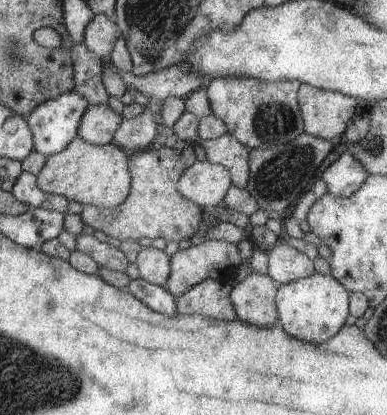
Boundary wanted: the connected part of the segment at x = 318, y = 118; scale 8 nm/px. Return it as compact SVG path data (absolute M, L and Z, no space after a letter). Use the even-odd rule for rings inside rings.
M304 83L299 84L297 99L303 118L303 132L326 140L343 134L358 104L356 97Z

